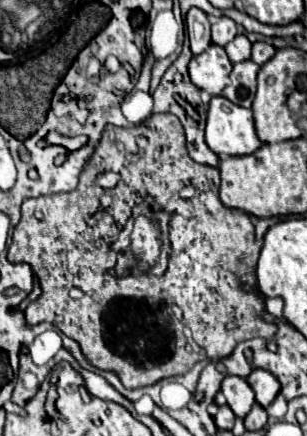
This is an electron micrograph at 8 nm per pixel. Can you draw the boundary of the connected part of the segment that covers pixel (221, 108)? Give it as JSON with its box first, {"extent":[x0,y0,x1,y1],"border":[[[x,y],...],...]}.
{"extent":[205,95,261,157],"border":[[[223,95],[211,97],[209,101],[205,141],[219,157],[249,155],[261,147],[261,141],[255,135],[251,109],[243,109]]]}

